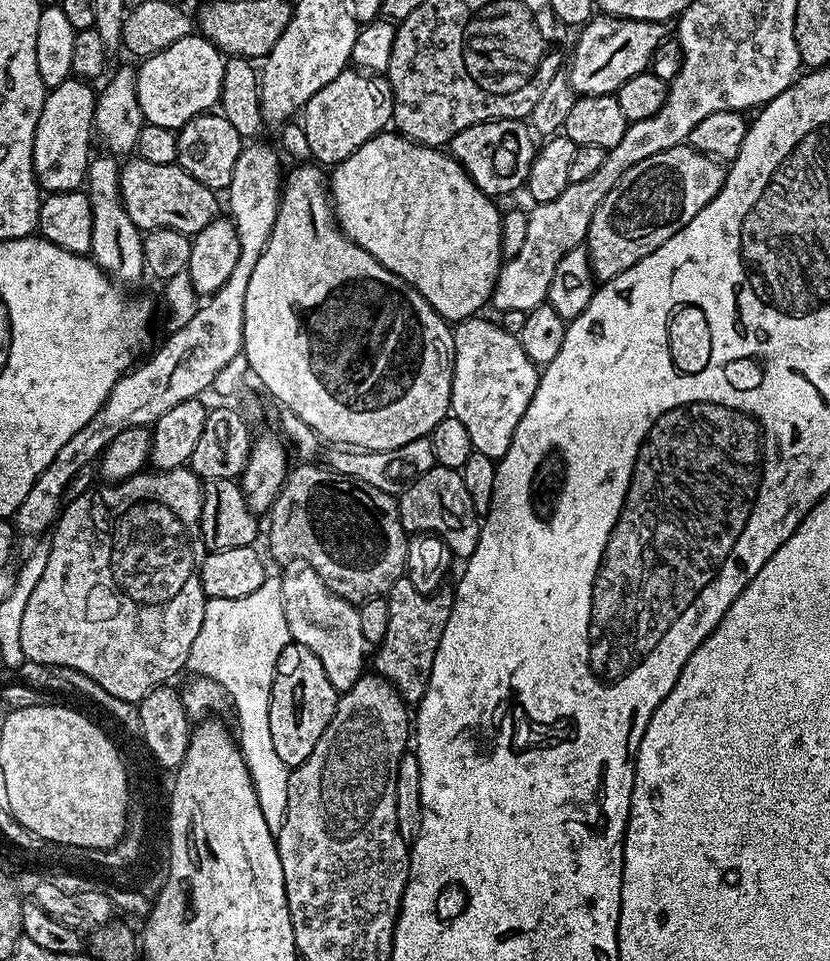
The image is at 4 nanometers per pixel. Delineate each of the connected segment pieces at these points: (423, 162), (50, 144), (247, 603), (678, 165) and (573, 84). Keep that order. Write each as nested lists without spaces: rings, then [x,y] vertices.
[[[395,130],[379,132],[366,146],[354,150],[350,158],[331,169],[330,199],[340,231],[386,270],[414,286],[445,320],[459,322],[475,317],[479,313],[476,311],[491,301],[502,263],[502,212],[496,209],[497,201],[478,190],[464,167],[447,151],[419,144]]]
[[[70,78],[45,95],[42,114],[38,118],[38,126],[34,130],[34,170],[36,183],[45,193],[74,192],[85,183],[88,174],[88,161],[94,149],[94,114],[96,113],[97,93],[92,92],[93,85],[89,81],[79,78]]]
[[[269,575],[262,582],[262,586],[258,586],[258,590],[254,590],[254,594],[246,594],[246,598],[214,598],[208,600],[204,606],[202,614],[202,627],[198,630],[198,638],[194,638],[194,646],[190,646],[190,654],[188,655],[187,667],[193,668],[193,673],[201,676],[211,676],[214,682],[218,682],[226,693],[230,704],[236,707],[236,716],[240,719],[240,736],[238,732],[238,743],[240,751],[244,754],[244,761],[248,767],[250,778],[254,782],[254,790],[258,794],[258,806],[262,806],[262,818],[266,818],[266,826],[270,828],[272,833],[279,834],[282,830],[282,822],[286,818],[286,798],[288,797],[288,773],[290,771],[288,764],[282,762],[282,758],[278,758],[278,754],[274,750],[274,741],[270,734],[270,698],[272,697],[272,687],[274,686],[274,678],[276,677],[276,667],[278,666],[278,658],[282,654],[282,650],[286,650],[288,644],[293,643],[290,634],[290,626],[286,622],[286,606],[282,598],[282,579],[279,575]]]
[[[687,143],[650,154],[650,158],[630,166],[590,218],[586,247],[593,277],[600,282],[614,278],[642,262],[646,254],[654,254],[662,242],[670,242],[722,190],[725,171],[715,156],[702,154]]]
[[[593,15],[592,19],[579,29],[580,37],[577,38],[576,45],[573,48],[571,45],[570,59],[566,64],[569,86],[580,96],[615,94],[622,86],[622,82],[626,82],[626,78],[634,78],[634,74],[649,71],[654,50],[658,50],[660,43],[666,39],[664,28],[663,23],[655,20],[627,20],[621,16]]]

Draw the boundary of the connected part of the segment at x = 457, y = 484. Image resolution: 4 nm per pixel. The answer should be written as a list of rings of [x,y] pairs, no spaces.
[[[439,466],[431,468],[399,493],[398,503],[400,521],[405,532],[432,532],[440,536],[456,558],[467,558],[474,554],[482,520],[470,498],[470,490],[466,490],[466,482],[462,482],[457,469]]]

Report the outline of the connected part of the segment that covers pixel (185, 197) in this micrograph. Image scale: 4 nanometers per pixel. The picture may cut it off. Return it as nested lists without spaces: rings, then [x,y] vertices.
[[[132,158],[120,169],[120,197],[124,209],[141,230],[169,228],[191,238],[217,219],[216,196],[213,189],[202,186],[202,182],[186,174],[177,163],[157,166],[155,162]]]

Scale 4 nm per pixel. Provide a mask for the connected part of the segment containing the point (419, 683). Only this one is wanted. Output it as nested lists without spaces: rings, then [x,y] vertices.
[[[402,578],[394,582],[386,599],[390,606],[390,623],[383,645],[375,649],[375,671],[396,687],[405,704],[416,706],[428,689],[434,654],[438,650],[438,642],[442,642],[442,630],[446,630],[454,596],[448,590],[431,594],[417,590],[414,582]]]

